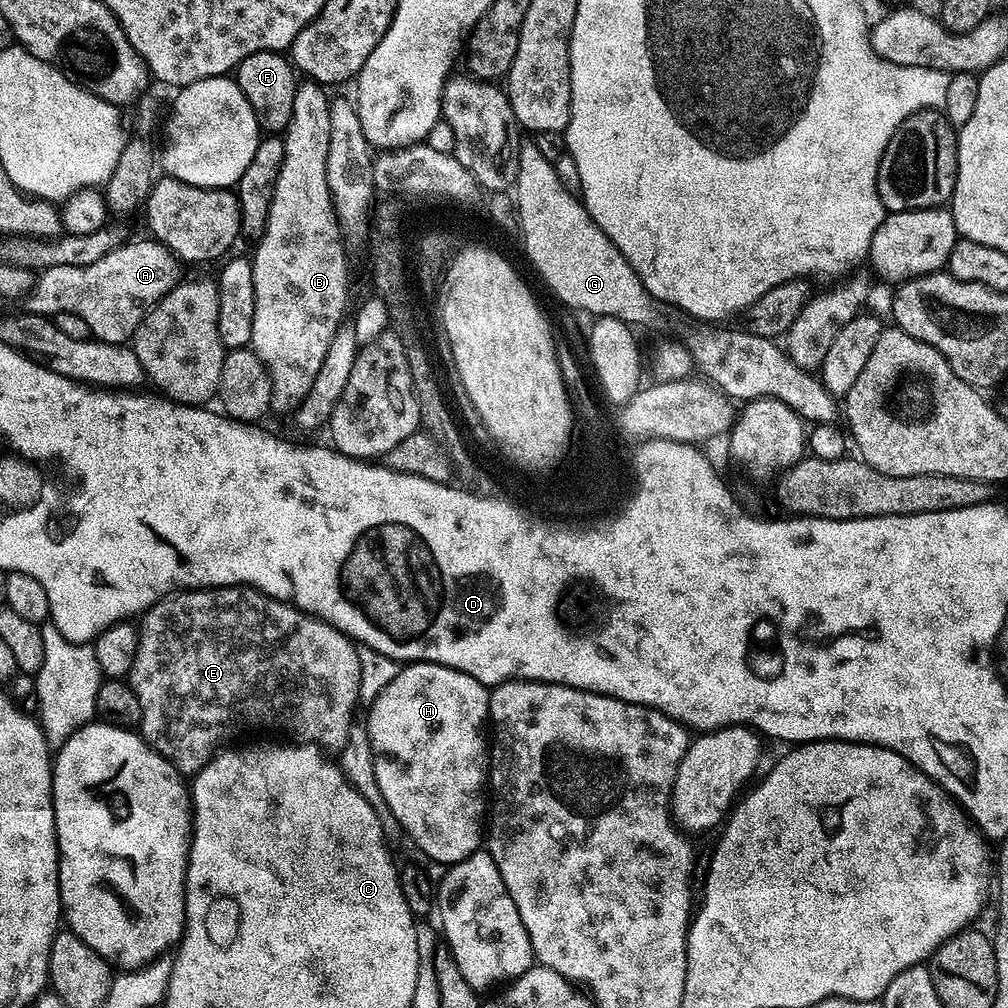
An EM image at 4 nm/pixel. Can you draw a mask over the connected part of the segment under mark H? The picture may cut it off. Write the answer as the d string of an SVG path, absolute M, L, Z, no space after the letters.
M408 662L401 667L399 674L382 690L382 694L371 701L366 719L368 736L372 739L374 774L377 775L378 787L386 798L386 805L394 814L394 818L401 824L407 839L413 840L432 860L437 860L443 866L451 866L462 862L470 854L474 854L481 847L482 837L486 832L486 800L484 804L483 788L486 788L486 744L484 748L484 720L489 719L488 701L489 689L482 682L478 682L470 674L460 672L457 668L447 668L444 664L429 664L427 662Z

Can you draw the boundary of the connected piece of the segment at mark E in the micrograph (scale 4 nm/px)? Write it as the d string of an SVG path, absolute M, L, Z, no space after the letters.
M251 586L177 590L169 595L161 596L147 612L143 613L142 619L146 622L146 626L138 626L137 652L130 671L130 683L133 690L138 694L138 702L142 706L138 732L159 756L166 757L180 771L181 777L191 778L195 776L208 763L210 753L217 747L215 744L235 724L240 724L243 720L252 722L257 718L262 718L262 710L264 710L264 716L270 714L270 722L286 724L289 733L298 730L298 738L302 734L306 734L306 742L311 742L321 749L335 748L335 750L340 750L344 746L348 731L354 723L352 711L355 710L356 704L358 705L360 700L360 663L358 662L357 645L332 624L327 624L319 616L310 616L308 613L300 611L291 602L276 600L272 596L267 596L259 588Z

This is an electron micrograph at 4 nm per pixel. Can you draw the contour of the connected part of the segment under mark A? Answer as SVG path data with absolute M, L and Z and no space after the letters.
M154 238L148 240L132 240L129 244L117 243L96 262L88 266L54 266L45 268L37 275L36 284L26 297L27 311L55 318L59 312L78 314L86 326L90 326L92 336L107 344L124 344L136 336L136 328L144 320L146 306L151 306L178 283L176 267L178 261L164 244Z

